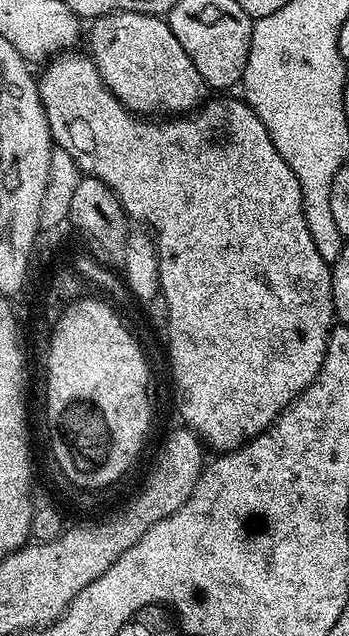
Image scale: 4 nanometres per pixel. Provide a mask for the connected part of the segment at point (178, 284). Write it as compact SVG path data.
M69 51L64 55L58 56L56 59L50 60L46 67L47 70L43 73L43 78L38 78L39 97L43 101L43 110L47 113L47 122L51 128L51 140L58 148L69 151L69 155L73 155L73 159L79 164L80 170L88 177L99 177L105 184L112 189L117 195L117 199L124 207L132 207L131 205L139 205L139 217L147 226L153 230L153 236L157 242L159 250L159 288L161 295L167 301L167 324L165 332L167 332L167 349L171 352L171 373L175 376L175 389L179 392L179 413L183 416L182 424L186 428L191 429L199 436L199 440L203 442L208 450L216 449L214 452L219 455L227 455L232 451L239 449L242 445L252 441L258 433L264 433L279 417L279 414L299 396L304 393L308 387L312 385L319 372L323 369L323 360L327 354L327 338L331 336L333 328L333 303L331 302L331 267L328 261L321 259L321 255L317 255L317 247L313 243L313 235L309 235L309 227L305 223L305 211L303 210L303 196L301 195L301 187L299 180L294 171L289 167L289 163L285 163L285 159L281 159L281 155L277 151L277 147L273 147L273 143L269 139L269 131L265 131L265 123L261 123L261 119L257 119L255 112L247 106L247 102L240 99L238 96L227 97L231 95L219 95L216 101L211 99L204 100L203 104L198 109L186 114L175 115L170 119L144 119L142 116L136 115L128 111L125 106L117 100L109 91L109 87L101 79L101 75L97 71L95 62L91 60L86 52L75 53L79 51Z

